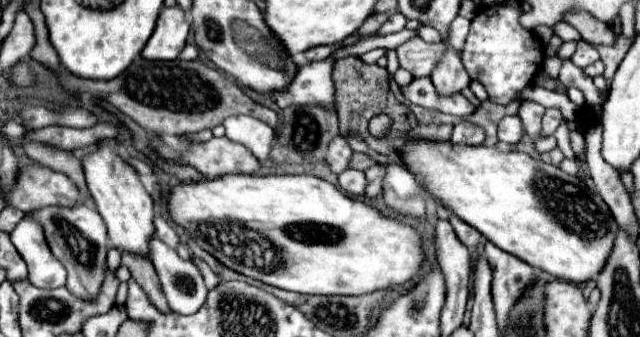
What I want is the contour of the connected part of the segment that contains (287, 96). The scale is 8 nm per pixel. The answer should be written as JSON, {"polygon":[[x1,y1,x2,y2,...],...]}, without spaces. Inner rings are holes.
{"polygon":[[329,56,301,66,291,86,273,96,277,106,335,106,335,86,331,78,333,62,335,58]]}

